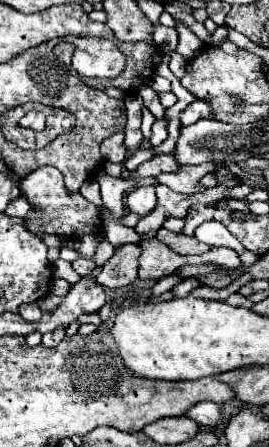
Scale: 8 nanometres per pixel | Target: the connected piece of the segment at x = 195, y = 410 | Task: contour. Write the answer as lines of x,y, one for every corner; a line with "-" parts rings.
197,402
193,408
187,410
185,416
195,420
199,426
207,426
207,428
215,428
215,426
223,424
221,406
217,406
213,402

